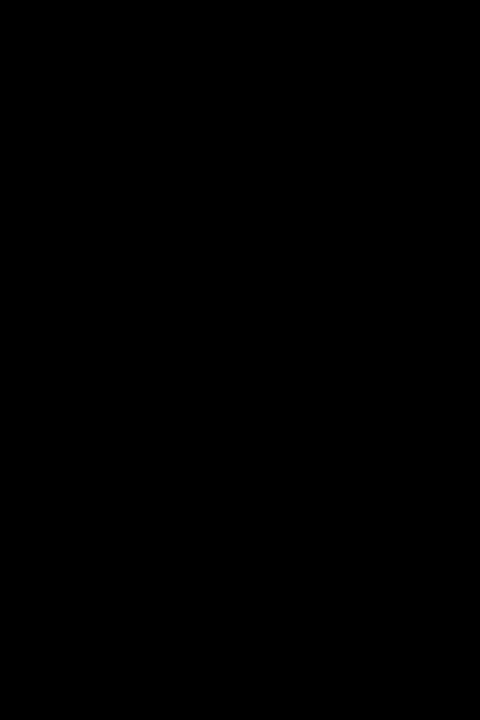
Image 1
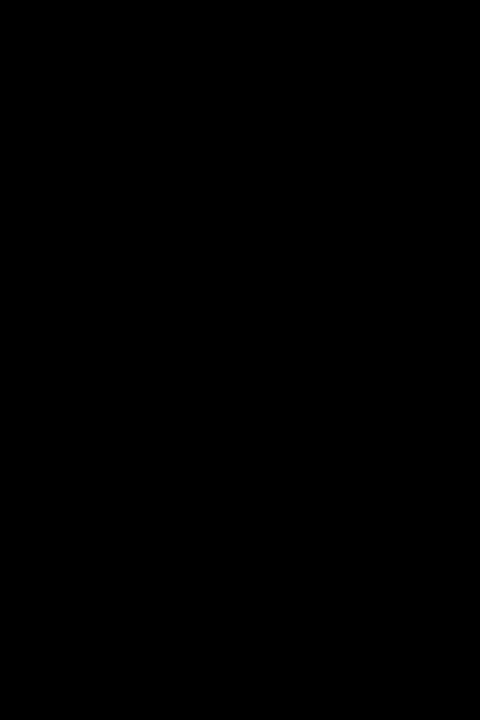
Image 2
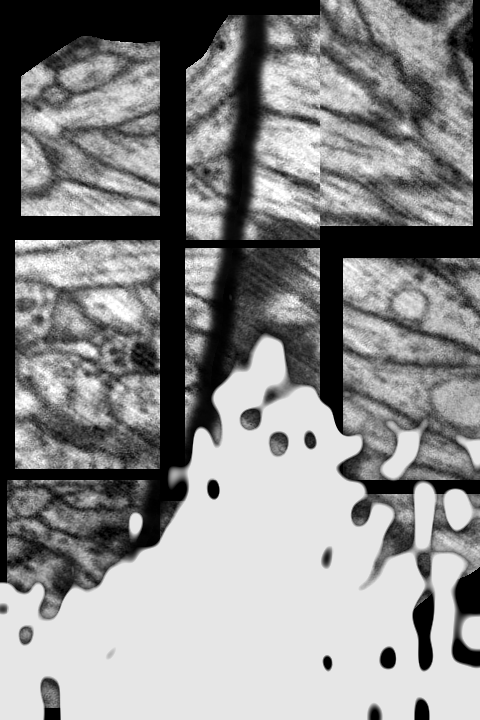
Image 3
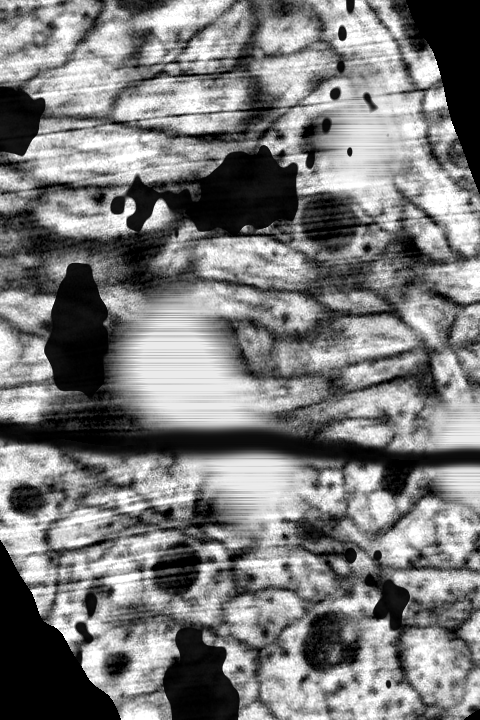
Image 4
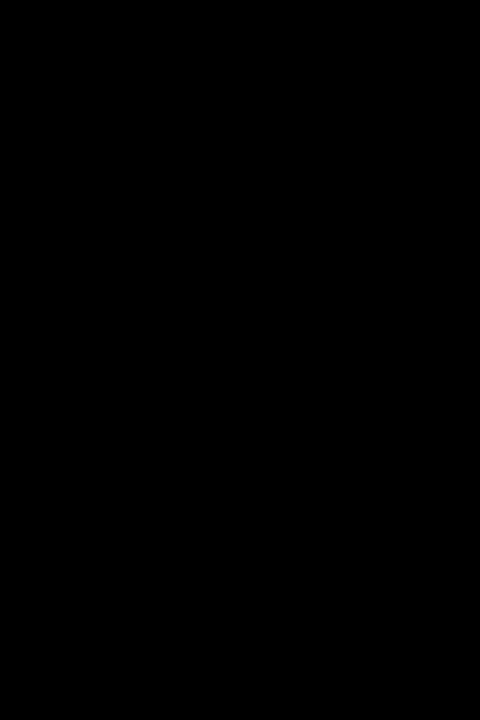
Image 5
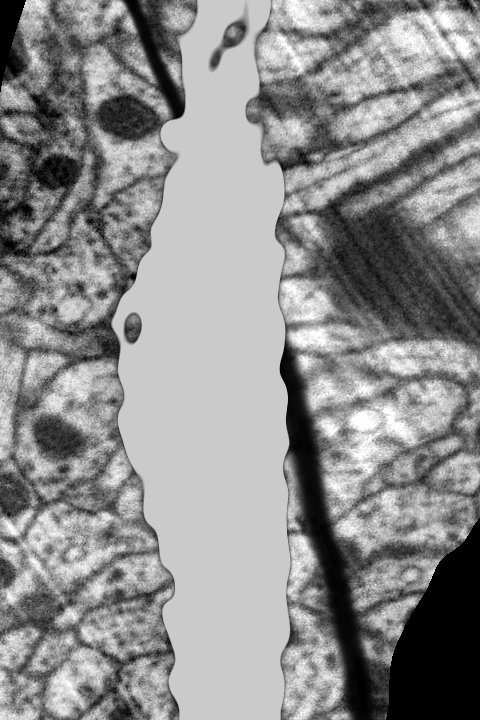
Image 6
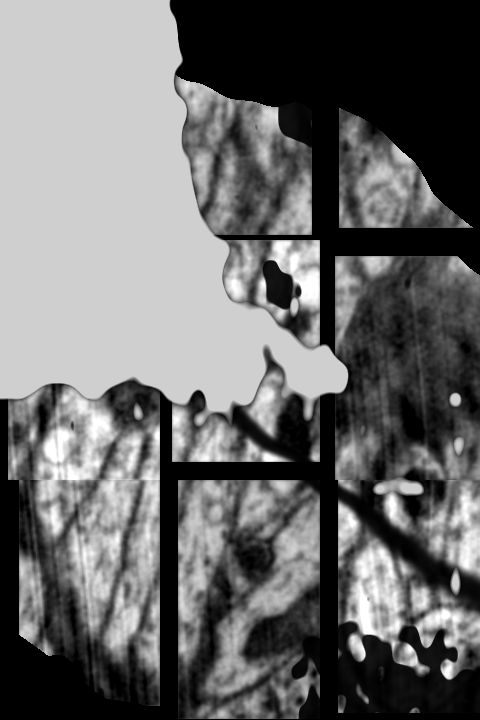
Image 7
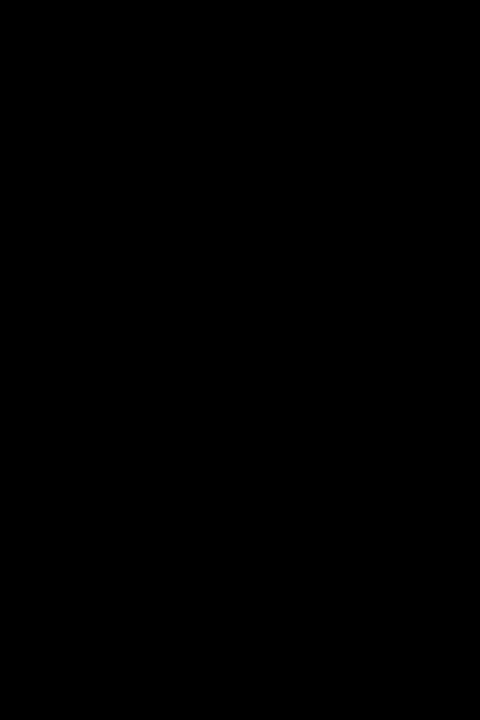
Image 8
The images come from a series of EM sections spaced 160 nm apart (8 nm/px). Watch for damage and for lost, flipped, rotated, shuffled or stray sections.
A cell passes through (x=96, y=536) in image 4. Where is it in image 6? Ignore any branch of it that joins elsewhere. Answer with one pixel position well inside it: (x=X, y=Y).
(x=465, y=473)

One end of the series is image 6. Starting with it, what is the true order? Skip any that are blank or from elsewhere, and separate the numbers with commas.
6, 4, 3, 7

